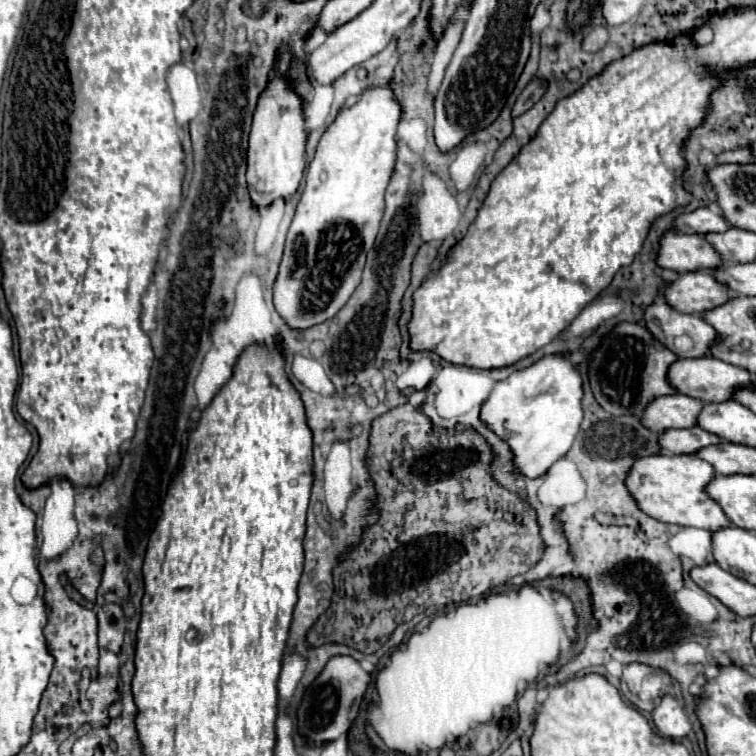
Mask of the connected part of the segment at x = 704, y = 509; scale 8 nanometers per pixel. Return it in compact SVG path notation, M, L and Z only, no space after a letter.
M669 453L639 459L633 465L633 471L629 471L629 479L627 479L629 491L637 495L637 501L641 503L641 509L647 515L663 523L719 531L729 527L731 521L723 513L721 505L707 495L705 487L711 481L713 481L711 463L699 459L697 455L669 455Z

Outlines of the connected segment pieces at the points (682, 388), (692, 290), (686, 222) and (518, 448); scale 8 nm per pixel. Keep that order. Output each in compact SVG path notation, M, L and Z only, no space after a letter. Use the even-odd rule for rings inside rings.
M697 357L697 359L675 361L669 367L669 381L679 393L701 399L705 403L723 403L733 397L733 391L755 387L755 377L747 369L729 365L729 363L715 359L715 357Z
M693 271L679 275L677 281L663 287L663 293L671 307L681 313L703 315L709 309L715 309L731 299L729 287L717 281L711 271Z
M711 203L693 213L679 215L675 219L675 227L679 233L697 233L697 235L707 235L707 233L721 233L727 231L731 225L723 217L722 210L716 203Z
M545 355L531 367L499 381L481 407L481 419L511 445L517 471L527 477L539 477L571 449L583 421L581 399L583 379L569 355Z

